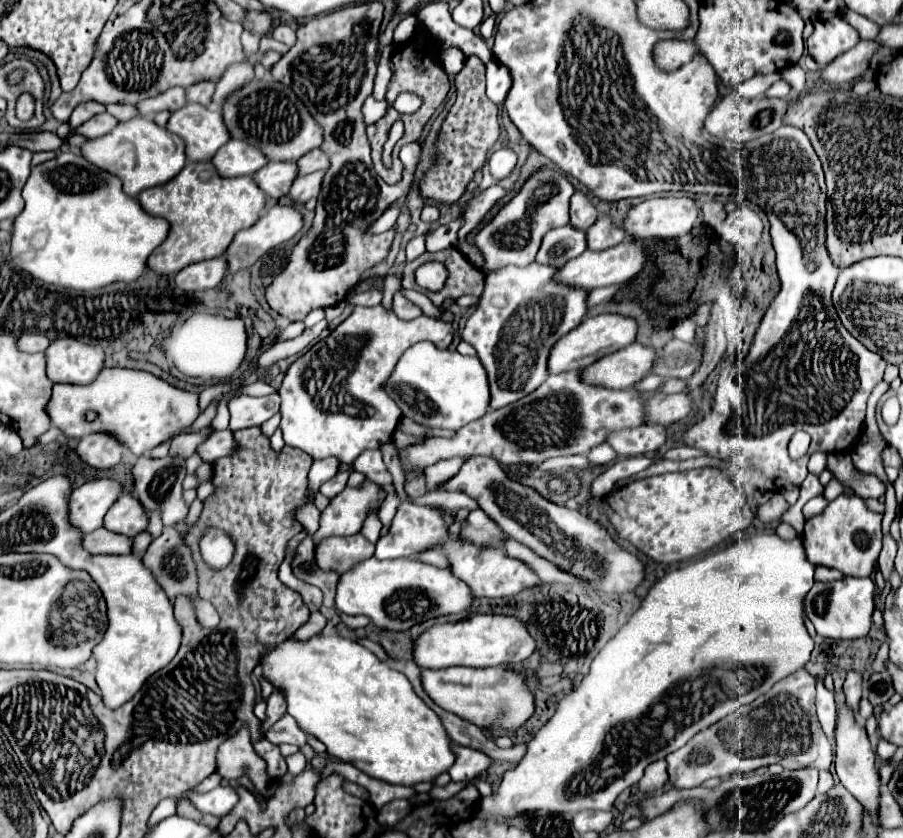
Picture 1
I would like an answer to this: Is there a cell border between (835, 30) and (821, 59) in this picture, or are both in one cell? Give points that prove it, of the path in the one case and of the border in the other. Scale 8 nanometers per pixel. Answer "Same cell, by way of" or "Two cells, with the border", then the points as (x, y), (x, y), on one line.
Same cell, by way of (831, 45)

